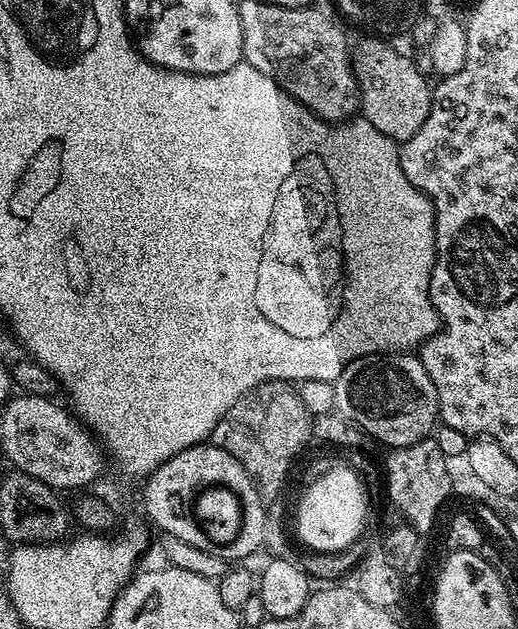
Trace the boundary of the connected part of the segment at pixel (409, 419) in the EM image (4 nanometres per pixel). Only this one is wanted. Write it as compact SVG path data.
M384 353L366 355L364 359L345 365L341 377L334 381L337 389L337 411L344 419L355 424L371 436L376 444L384 443L384 448L408 447L428 438L436 430L439 419L439 398L429 373L425 373L423 362L411 353Z

